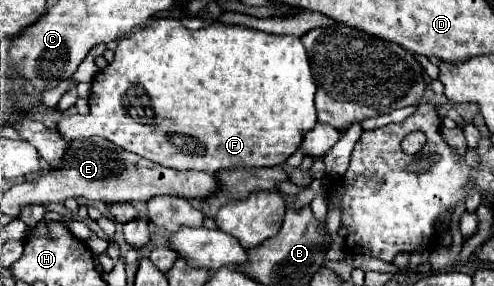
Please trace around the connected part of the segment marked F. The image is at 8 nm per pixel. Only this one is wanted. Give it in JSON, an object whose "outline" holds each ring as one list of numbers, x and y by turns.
{"outline":[[175,17,154,18,144,29,136,29,120,39,116,47,114,61,96,75,92,81,92,95,90,95,90,115,64,115,58,131,64,139,78,139,78,137,104,137,122,149,138,153,144,159,150,159,158,165,172,167,172,169,196,169,204,173,218,173,220,169,232,167,274,167,282,165,302,143,304,135,316,125,316,109,314,109,314,79,310,71,310,61,304,51,304,45,298,37,284,37,284,35,268,35,256,29,248,29,242,25,224,25,214,23,210,27,188,31,182,25,181,19]]}

